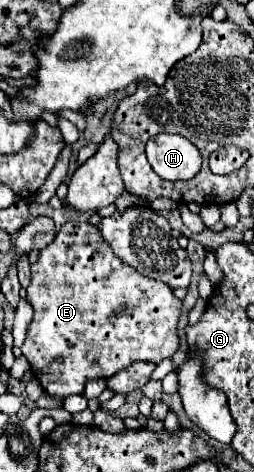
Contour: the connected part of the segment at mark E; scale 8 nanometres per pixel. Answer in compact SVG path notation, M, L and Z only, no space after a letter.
M64 223L54 243L40 251L38 261L32 265L32 283L26 289L26 301L32 305L34 317L20 349L44 391L58 399L82 393L90 379L108 379L136 361L158 365L178 351L176 323L182 301L174 297L166 283L140 275L116 257L108 241L100 235L100 229L90 223Z

